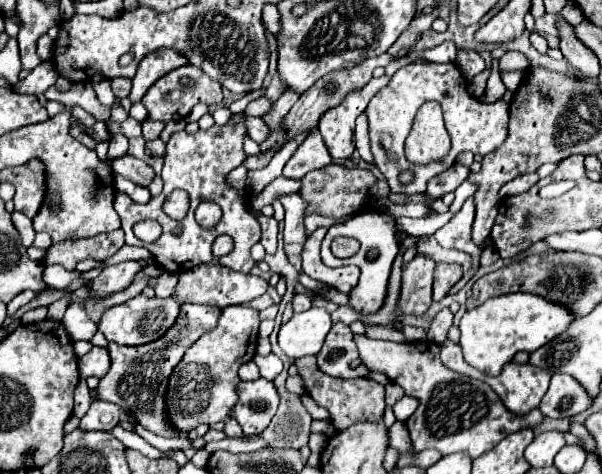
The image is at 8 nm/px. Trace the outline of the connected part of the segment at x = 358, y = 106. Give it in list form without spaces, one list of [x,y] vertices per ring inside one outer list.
[[[388,75],[374,77],[374,79],[370,79],[370,83],[364,89],[350,93],[338,107],[324,113],[324,117],[320,119],[318,131],[322,133],[324,145],[328,147],[330,155],[334,159],[352,157],[352,151],[354,151],[354,121],[366,109],[368,101],[380,89],[384,89],[388,83],[390,83]]]

